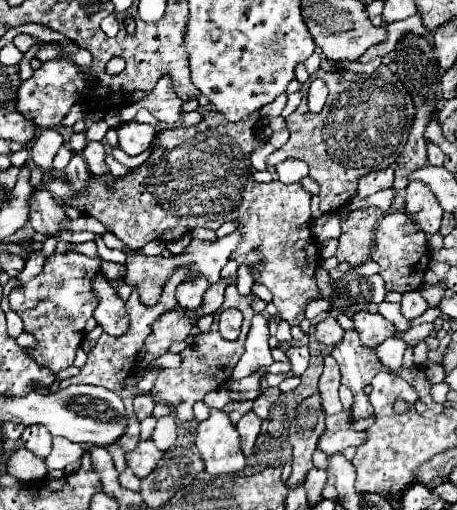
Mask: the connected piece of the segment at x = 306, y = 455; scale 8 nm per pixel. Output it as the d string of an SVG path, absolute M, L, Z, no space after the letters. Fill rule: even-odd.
M311 395L305 399L299 409L295 423L289 427L289 441L293 445L293 473L287 479L287 489L305 483L307 473L313 469L313 451L317 449L317 441L325 431L325 413L321 407L319 395Z

